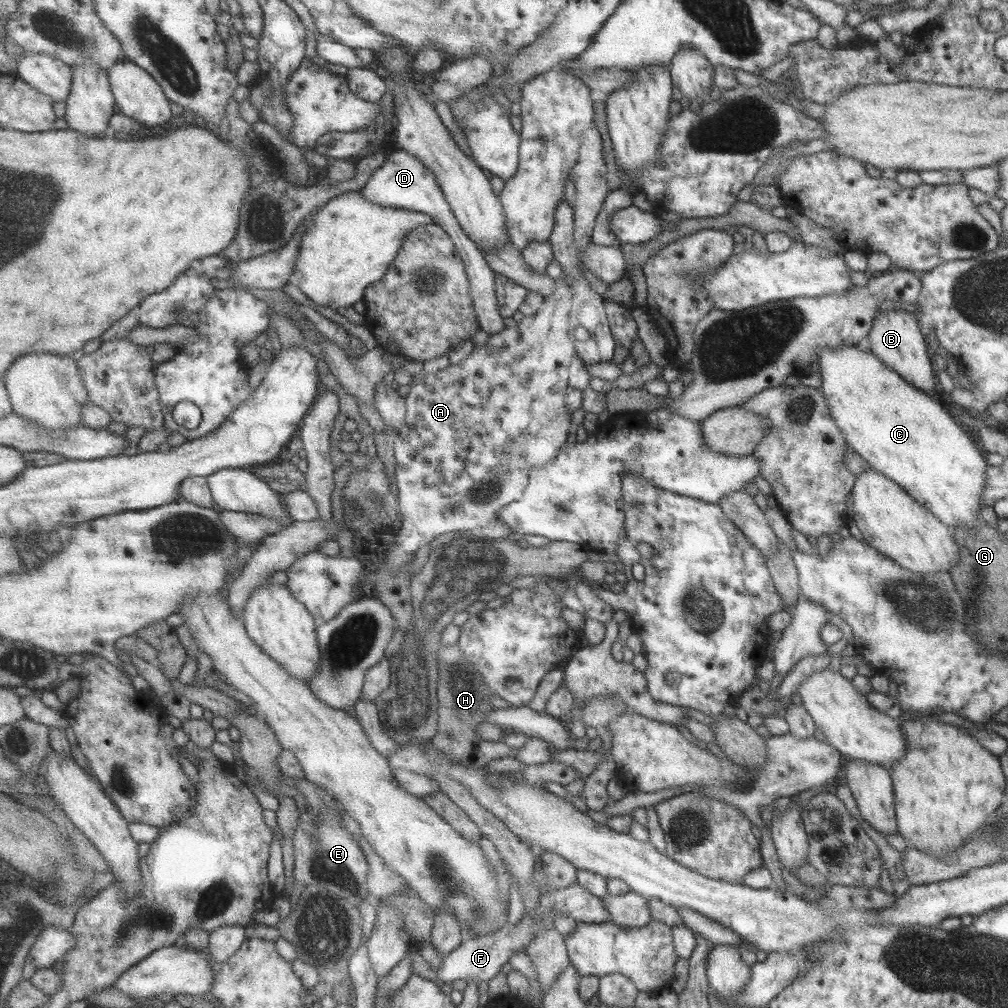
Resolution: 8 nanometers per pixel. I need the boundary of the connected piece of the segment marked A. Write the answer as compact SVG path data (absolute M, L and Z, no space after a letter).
M561 277L557 279L557 290L546 298L545 303L535 315L529 315L522 319L515 328L505 328L498 334L489 336L486 343L481 347L473 349L472 354L465 358L460 364L450 365L444 370L439 370L436 374L429 374L422 382L411 386L406 395L408 404L407 422L398 430L399 440L395 442L395 456L397 462L397 486L399 487L399 512L401 523L397 525L395 543L387 550L387 560L389 560L389 570L401 570L407 562L415 558L419 548L427 546L431 540L446 532L475 532L477 529L485 531L487 524L497 523L499 514L508 504L521 500L524 495L524 488L527 488L527 472L547 464L551 459L559 456L564 445L569 442L569 435L574 434L575 428L571 427L571 414L573 410L568 406L568 388L570 387L570 367L577 357L575 342L569 337L571 312L573 309L573 297L575 297L575 287L573 279Z

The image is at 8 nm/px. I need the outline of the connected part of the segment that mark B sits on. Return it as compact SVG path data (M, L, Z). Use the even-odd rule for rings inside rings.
M899 308L885 312L877 310L866 339L866 349L881 360L881 363L885 364L887 368L891 368L901 380L911 383L928 394L936 395L934 393L934 372L923 338L913 314L899 310Z

